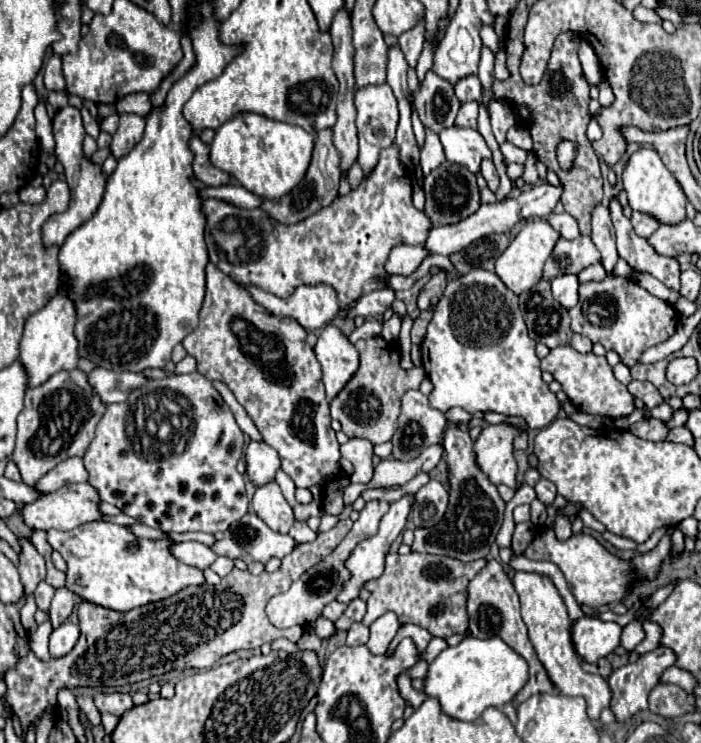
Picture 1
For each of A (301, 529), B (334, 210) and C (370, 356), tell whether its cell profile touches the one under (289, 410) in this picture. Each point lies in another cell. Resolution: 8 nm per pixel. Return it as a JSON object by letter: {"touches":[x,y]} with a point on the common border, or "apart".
{"A":"apart","B":{"touches":[226,274]},"C":{"touches":[329,410]}}

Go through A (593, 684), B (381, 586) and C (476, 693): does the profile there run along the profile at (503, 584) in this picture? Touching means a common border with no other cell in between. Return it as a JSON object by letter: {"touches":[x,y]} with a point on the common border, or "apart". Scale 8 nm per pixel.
{"A":{"touches":[529,639]},"B":{"touches":[466,596]},"C":{"touches":[514,651]}}

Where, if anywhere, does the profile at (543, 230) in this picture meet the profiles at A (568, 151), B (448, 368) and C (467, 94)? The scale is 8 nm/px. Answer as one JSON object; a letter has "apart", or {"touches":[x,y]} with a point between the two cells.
{"A":"apart","B":{"touches":[504,283]},"C":"apart"}

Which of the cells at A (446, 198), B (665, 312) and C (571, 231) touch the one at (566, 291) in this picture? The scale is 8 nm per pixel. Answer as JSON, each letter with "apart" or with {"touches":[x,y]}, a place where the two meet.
{"A":"apart","B":{"touches":[577,297]},"C":"apart"}

